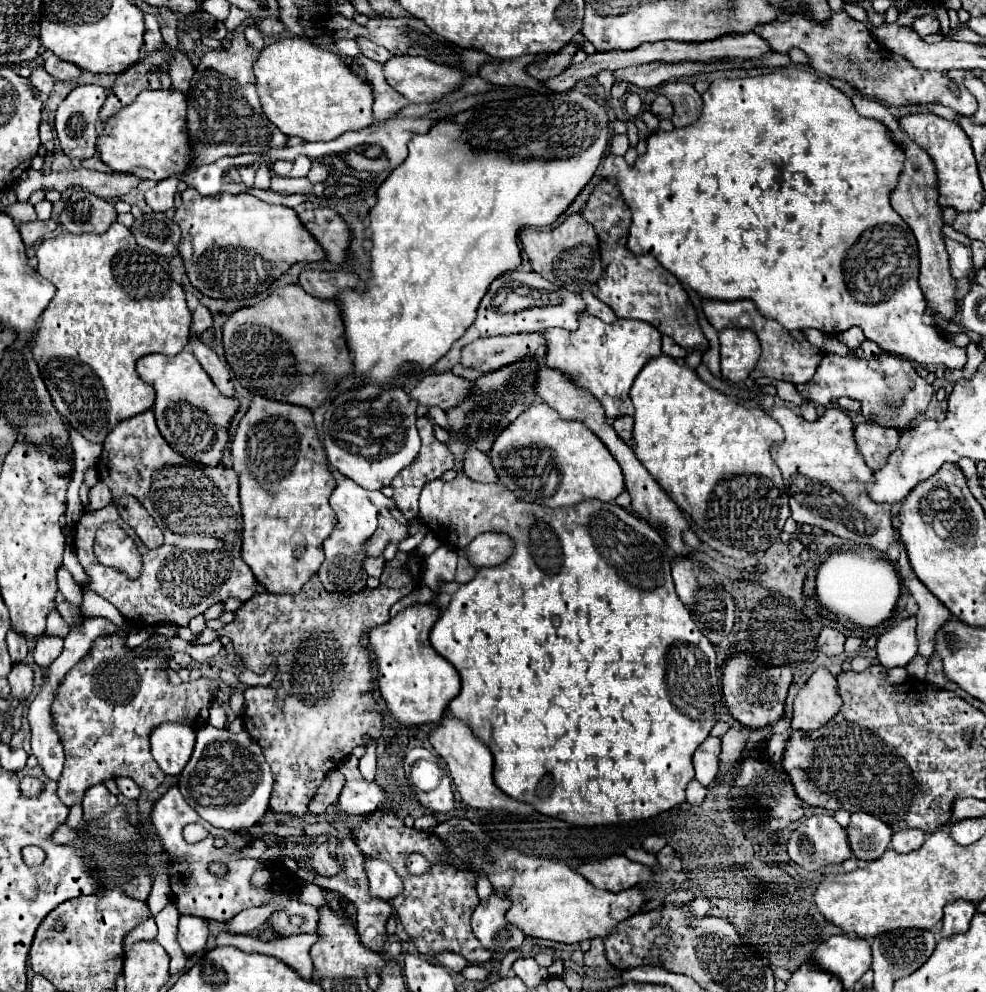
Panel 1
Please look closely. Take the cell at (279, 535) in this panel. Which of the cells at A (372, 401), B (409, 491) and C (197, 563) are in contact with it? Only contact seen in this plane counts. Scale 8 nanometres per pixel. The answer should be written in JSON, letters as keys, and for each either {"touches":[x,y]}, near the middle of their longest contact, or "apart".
{"A":{"touches":[324,448]},"B":"apart","C":{"touches":[242,527]}}

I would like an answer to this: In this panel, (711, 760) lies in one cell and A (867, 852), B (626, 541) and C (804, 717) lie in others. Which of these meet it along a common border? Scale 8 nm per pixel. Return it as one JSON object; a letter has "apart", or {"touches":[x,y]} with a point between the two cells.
{"A":"apart","B":{"touches":[693,755]},"C":"apart"}

